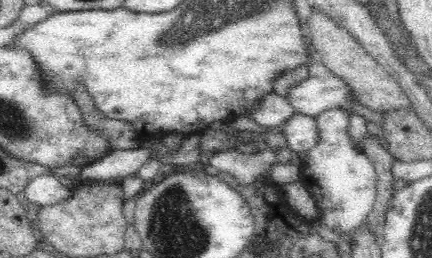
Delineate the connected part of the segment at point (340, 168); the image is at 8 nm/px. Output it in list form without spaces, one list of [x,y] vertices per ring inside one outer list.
[[[332,108],[313,116],[318,127],[318,143],[307,152],[306,163],[300,166],[299,181],[312,193],[316,204],[321,209],[319,224],[323,223],[337,234],[353,233],[365,223],[372,211],[377,197],[376,171],[372,161],[363,153],[363,149],[353,143],[349,135],[350,112],[344,108]]]

